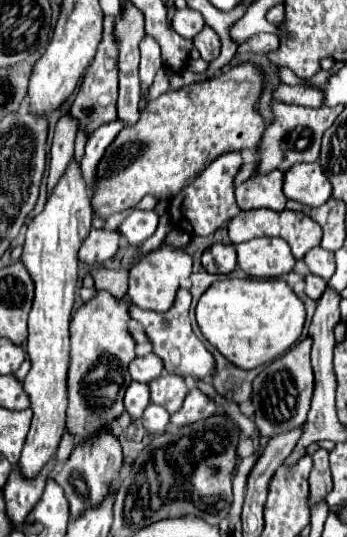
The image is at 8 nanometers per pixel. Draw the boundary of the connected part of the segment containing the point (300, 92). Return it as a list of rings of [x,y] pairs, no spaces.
[[[282,84],[280,88],[276,88],[274,98],[280,100],[280,102],[286,102],[286,104],[298,104],[298,106],[308,106],[308,108],[310,106],[312,108],[324,106],[322,92],[316,90],[316,88],[306,88],[306,86],[288,86],[288,84]]]

